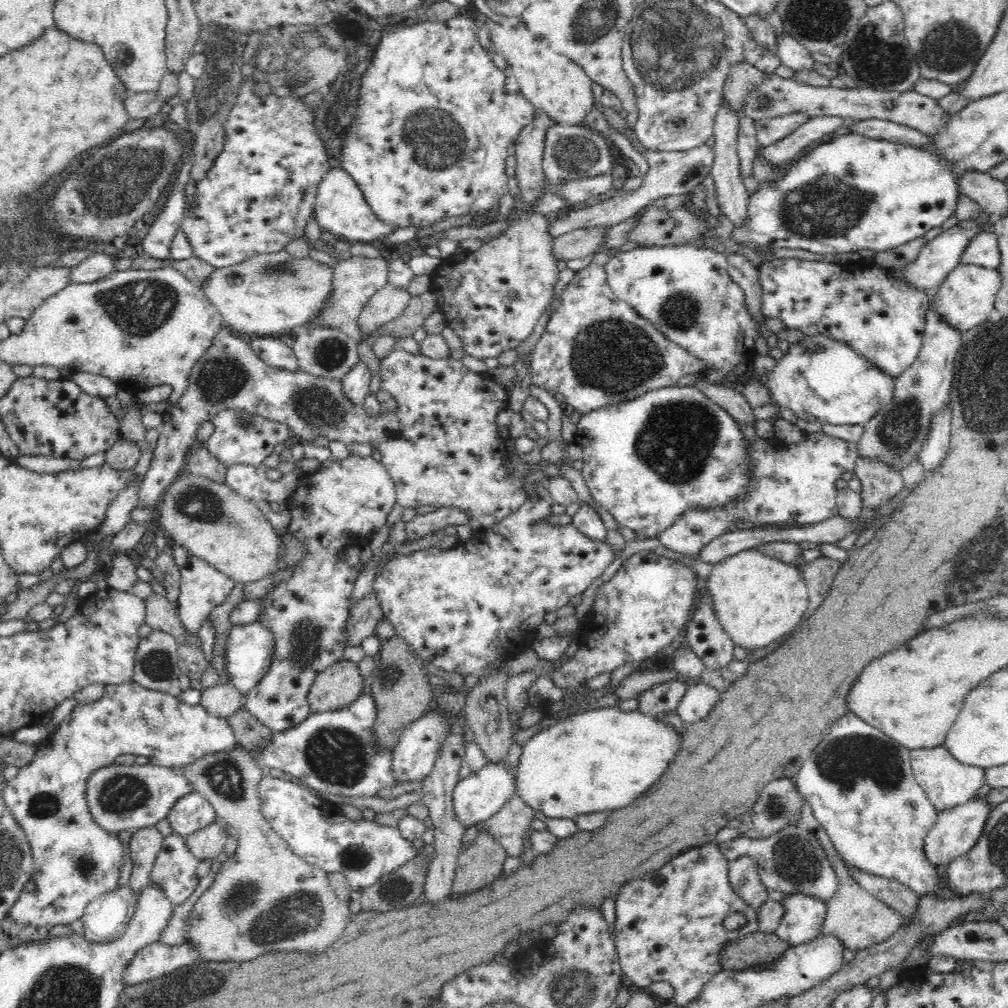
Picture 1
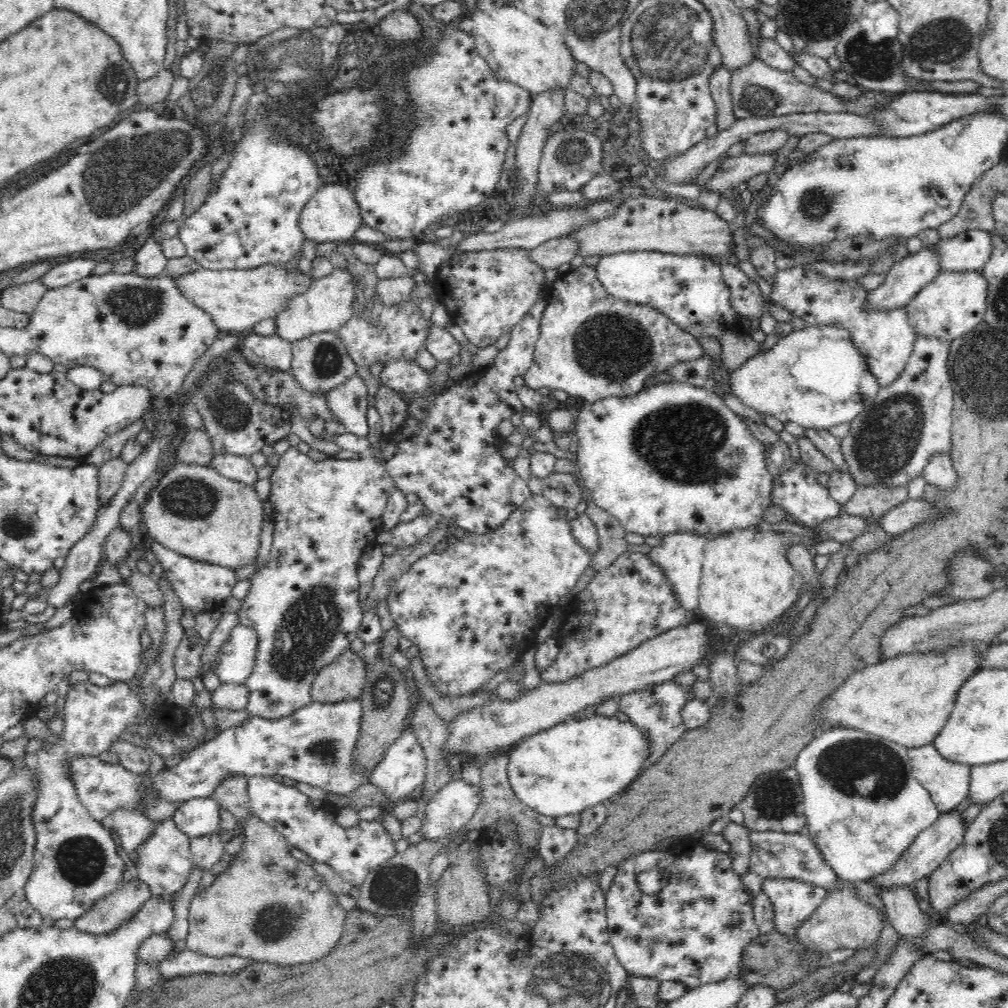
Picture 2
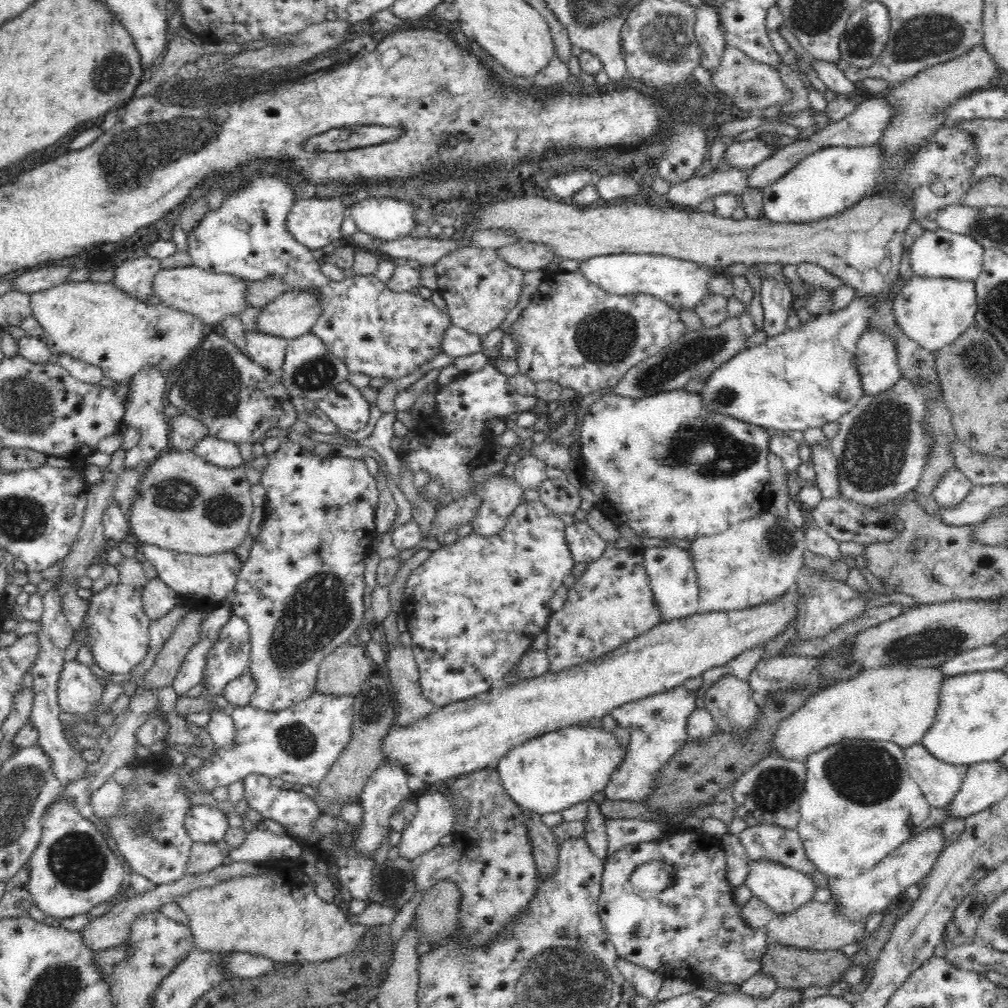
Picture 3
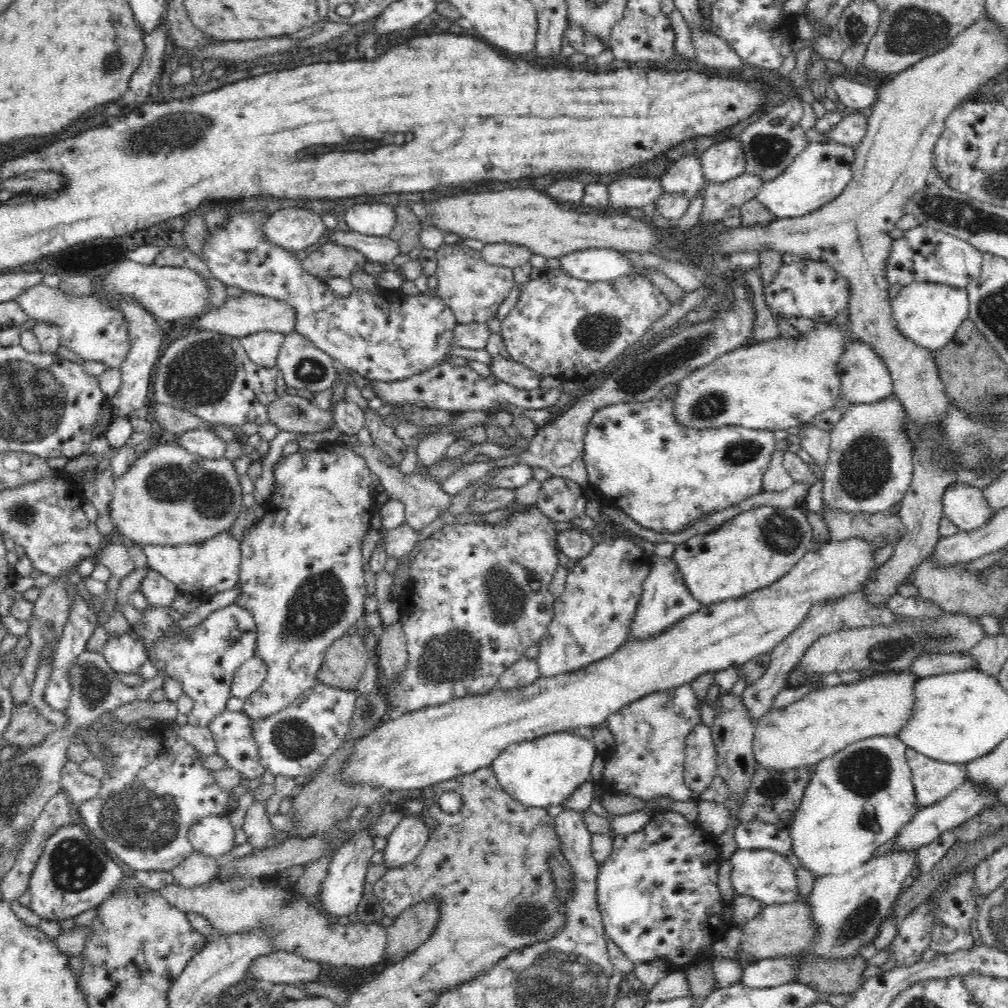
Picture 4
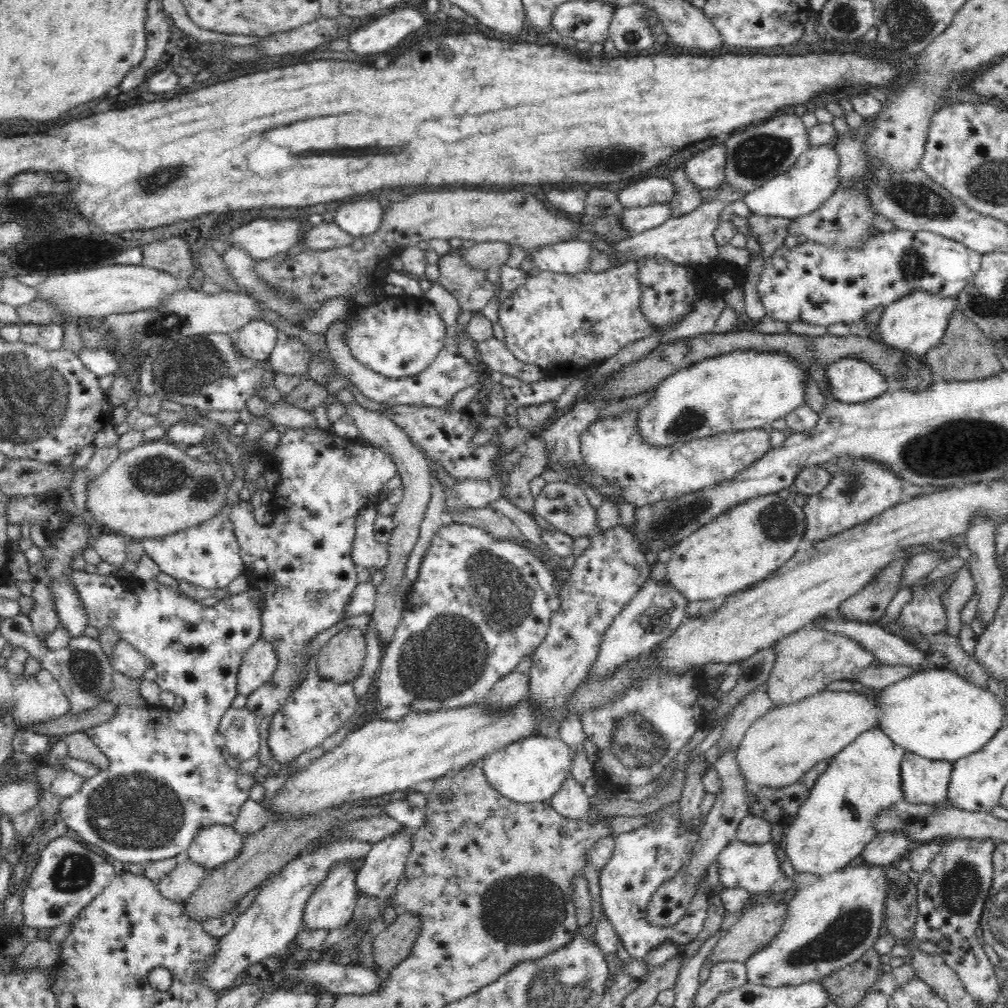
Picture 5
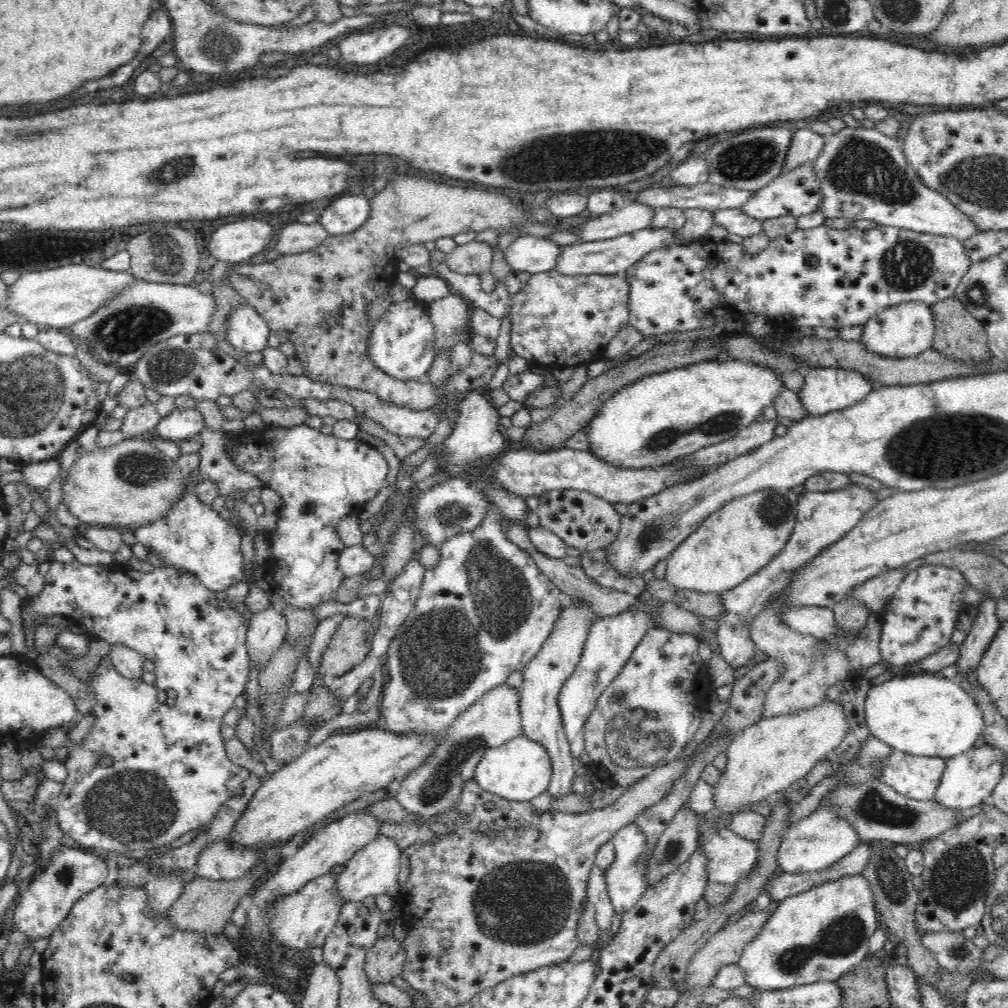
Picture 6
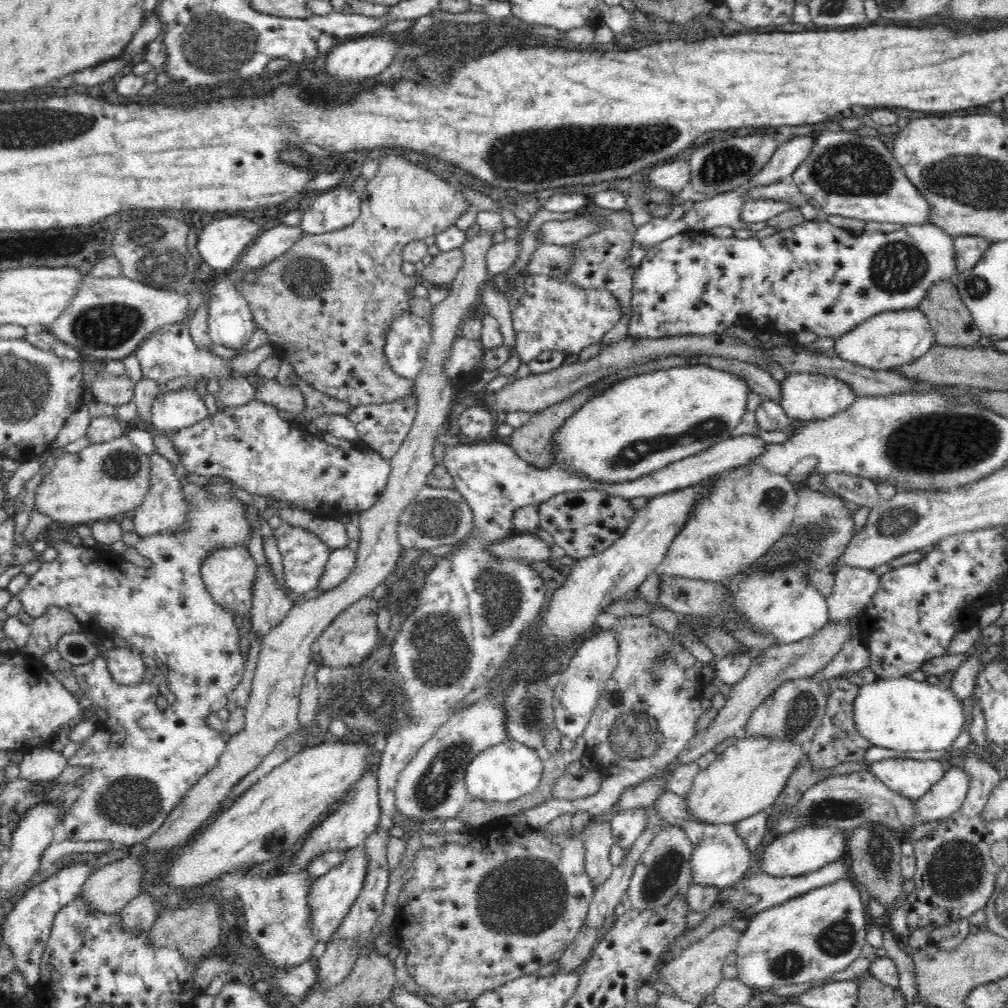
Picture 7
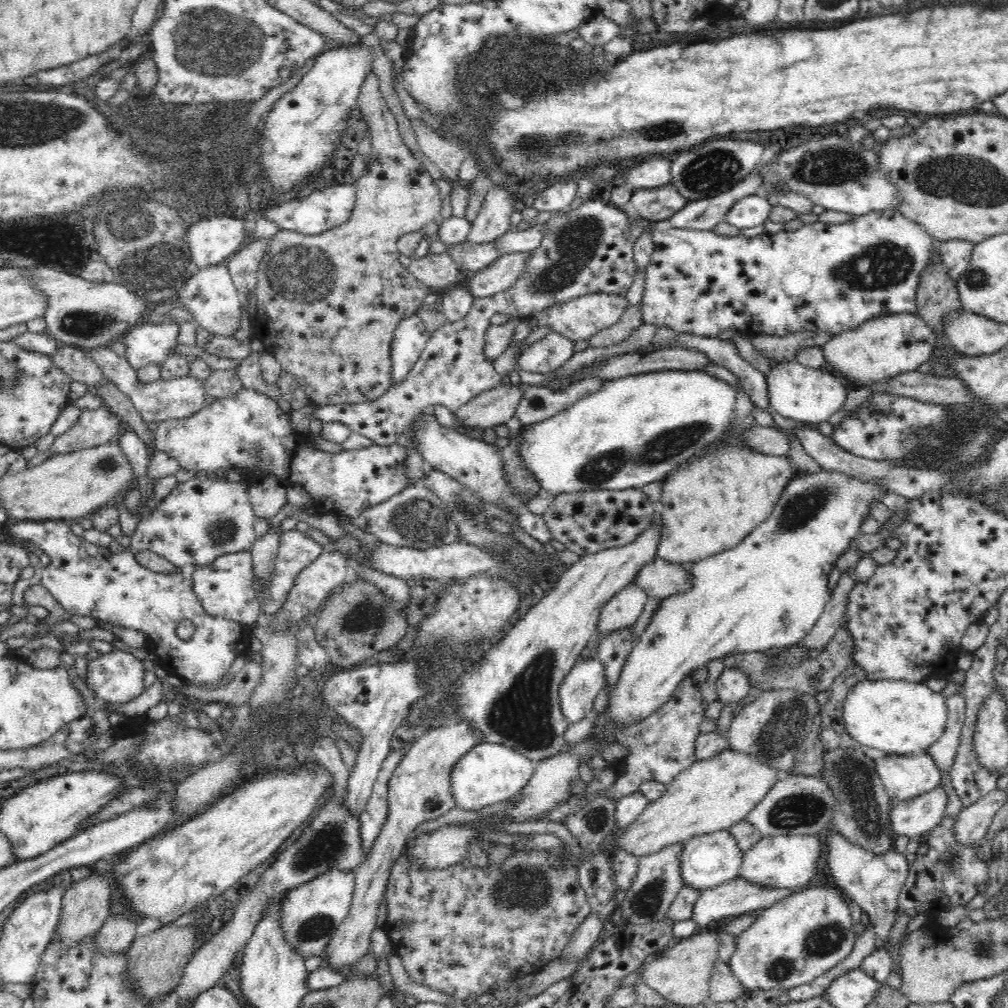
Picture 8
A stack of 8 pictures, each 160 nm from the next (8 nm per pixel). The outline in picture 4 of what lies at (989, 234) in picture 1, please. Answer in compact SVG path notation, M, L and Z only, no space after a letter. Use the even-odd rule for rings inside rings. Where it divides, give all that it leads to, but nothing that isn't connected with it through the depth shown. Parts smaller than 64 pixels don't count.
M926 225L905 231L903 237L892 242L888 256L888 283L908 286L913 282L931 282L964 288L981 275L982 253L966 240Z

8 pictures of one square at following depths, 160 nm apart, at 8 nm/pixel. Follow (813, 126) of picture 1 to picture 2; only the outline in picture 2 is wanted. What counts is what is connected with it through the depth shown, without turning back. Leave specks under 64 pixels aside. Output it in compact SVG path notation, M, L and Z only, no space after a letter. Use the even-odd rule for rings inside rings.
M742 153L738 157L725 156L716 174L700 189L718 192L721 196L734 190L741 182L748 182L750 178L760 173L768 173L776 164L776 153L748 154Z

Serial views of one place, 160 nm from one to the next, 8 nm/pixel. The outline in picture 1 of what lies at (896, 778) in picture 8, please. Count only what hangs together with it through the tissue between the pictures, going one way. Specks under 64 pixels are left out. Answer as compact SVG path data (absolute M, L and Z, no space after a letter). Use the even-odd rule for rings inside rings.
M944 745L934 748L910 749L910 760L915 779L924 789L930 803L935 806L938 813L976 799L978 790L986 784L986 773L982 767L962 764L950 754Z

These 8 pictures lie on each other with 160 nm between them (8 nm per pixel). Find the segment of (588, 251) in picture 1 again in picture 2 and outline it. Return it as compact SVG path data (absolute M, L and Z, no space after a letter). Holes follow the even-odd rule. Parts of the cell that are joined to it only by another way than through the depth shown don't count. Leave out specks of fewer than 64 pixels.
M558 237L546 240L544 244L530 250L528 257L543 270L557 269L578 254L578 241L572 237Z

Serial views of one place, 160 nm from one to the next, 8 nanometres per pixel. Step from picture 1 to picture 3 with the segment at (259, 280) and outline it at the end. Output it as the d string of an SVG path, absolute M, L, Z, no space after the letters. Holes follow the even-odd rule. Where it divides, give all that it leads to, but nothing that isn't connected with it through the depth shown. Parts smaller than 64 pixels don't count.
M194 265L186 268L160 269L154 276L152 287L152 294L160 297L166 305L198 317L204 325L217 325L220 328L221 322L228 316L242 314L249 307L246 294L250 288L250 281L226 273L210 272Z

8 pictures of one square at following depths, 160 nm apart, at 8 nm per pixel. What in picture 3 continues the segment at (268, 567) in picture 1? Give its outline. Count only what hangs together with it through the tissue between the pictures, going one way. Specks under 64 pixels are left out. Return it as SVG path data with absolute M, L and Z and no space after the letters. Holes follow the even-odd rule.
M170 450L150 465L150 470L144 476L146 477L139 481L127 511L130 532L135 534L142 544L154 544L180 553L210 556L232 552L246 540L254 512L246 466L234 469L218 468L201 460L194 450Z

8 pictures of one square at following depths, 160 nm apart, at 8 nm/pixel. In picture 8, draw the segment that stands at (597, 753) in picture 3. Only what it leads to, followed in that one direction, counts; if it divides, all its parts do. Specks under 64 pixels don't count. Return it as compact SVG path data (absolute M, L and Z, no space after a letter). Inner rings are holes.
M482 743L470 748L452 768L450 787L457 808L478 811L488 805L509 801L530 782L536 762L503 744Z

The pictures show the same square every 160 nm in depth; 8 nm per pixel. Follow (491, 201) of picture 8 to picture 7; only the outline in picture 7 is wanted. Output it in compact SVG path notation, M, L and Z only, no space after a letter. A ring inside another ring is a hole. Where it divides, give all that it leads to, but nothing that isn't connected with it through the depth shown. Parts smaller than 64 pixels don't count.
M480 230L472 239L462 244L464 262L456 278L451 282L447 297L433 305L431 318L432 343L426 352L426 362L420 375L415 379L418 410L410 432L397 454L391 459L391 474L382 496L368 510L359 515L359 544L356 550L354 570L336 588L317 597L294 604L286 618L272 628L261 640L261 650L255 669L251 693L244 713L244 728L234 734L226 744L224 754L220 756L216 768L210 774L196 782L190 792L184 796L181 804L173 809L165 824L143 846L146 854L168 852L176 846L184 846L193 835L211 818L222 802L231 793L240 779L250 774L262 759L272 752L278 742L290 733L300 730L298 712L300 693L305 672L314 652L314 644L325 628L334 622L352 604L383 589L383 582L392 574L396 563L401 559L403 546L398 541L400 514L412 502L412 499L427 485L430 472L437 466L434 460L434 439L450 419L450 406L455 394L455 384L446 375L445 365L451 356L453 344L460 336L460 328L466 316L473 314L478 294L490 276L486 267L486 252L493 245L492 237L496 232Z

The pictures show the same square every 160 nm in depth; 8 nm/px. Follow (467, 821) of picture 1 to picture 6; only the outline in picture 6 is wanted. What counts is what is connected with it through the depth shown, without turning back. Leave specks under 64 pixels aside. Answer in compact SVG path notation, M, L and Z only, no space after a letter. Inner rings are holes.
M380 835L372 842L356 852L349 862L344 865L343 872L337 876L337 889L340 901L344 904L352 901L361 901L368 896L378 896L379 894L389 894L392 899L398 896L398 876L402 870L400 861L399 845L392 839Z

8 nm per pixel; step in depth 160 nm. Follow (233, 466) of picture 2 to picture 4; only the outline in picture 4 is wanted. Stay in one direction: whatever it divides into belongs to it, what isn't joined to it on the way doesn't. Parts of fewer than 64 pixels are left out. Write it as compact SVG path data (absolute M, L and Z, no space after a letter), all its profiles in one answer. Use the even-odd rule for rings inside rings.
M213 428L190 430L180 436L179 445L204 459L219 460L226 456L226 441L218 437Z

